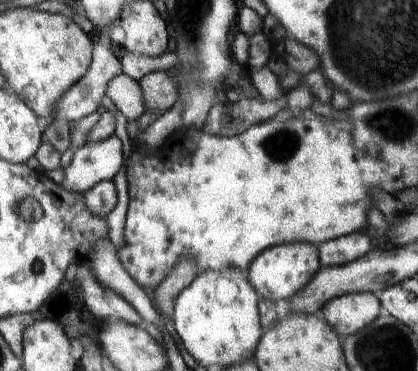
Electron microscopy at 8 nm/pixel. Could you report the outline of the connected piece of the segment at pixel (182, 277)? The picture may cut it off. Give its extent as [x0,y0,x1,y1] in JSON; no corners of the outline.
[150,259,198,322]

